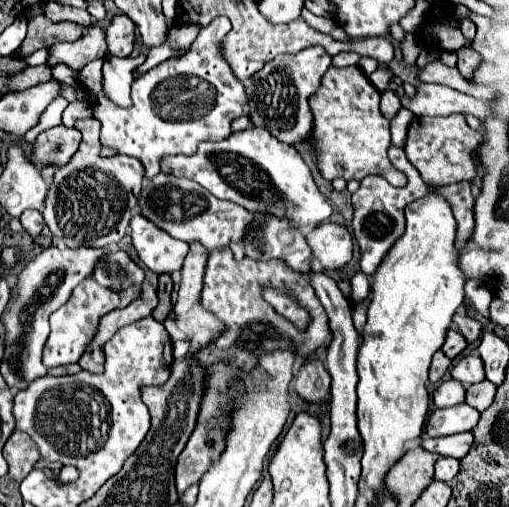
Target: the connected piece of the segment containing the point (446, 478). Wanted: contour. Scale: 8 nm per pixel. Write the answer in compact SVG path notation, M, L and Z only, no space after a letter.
M442 456L436 462L436 474L434 478L442 480L442 482L452 482L454 476L460 472L460 460L458 458L450 458L450 456Z

